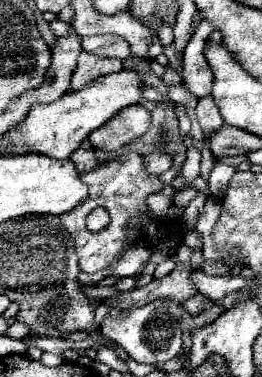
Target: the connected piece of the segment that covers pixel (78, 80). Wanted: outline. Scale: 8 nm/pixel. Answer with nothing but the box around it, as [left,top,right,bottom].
[71,52,123,88]

